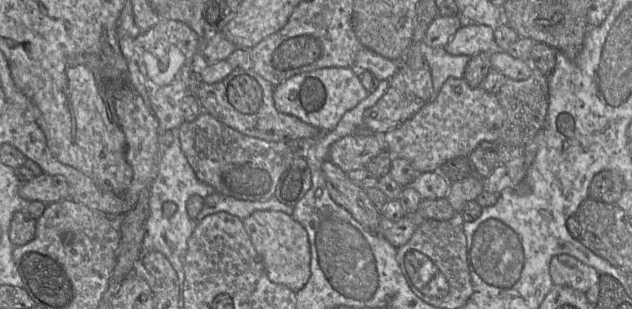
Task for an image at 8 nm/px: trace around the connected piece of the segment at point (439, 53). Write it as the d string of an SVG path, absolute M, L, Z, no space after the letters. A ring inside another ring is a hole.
M421 42L421 52L431 70L433 99L437 96L448 78L464 78L464 72L470 56L451 55L444 48L431 47Z

